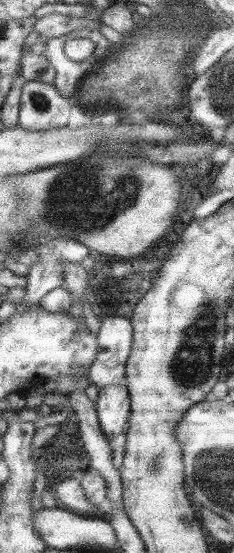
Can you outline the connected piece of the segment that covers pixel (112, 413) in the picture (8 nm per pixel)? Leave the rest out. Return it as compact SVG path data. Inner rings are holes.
M123 381L98 388L94 409L99 430L111 442L117 434L123 432L123 424L129 414L129 396L127 396Z

